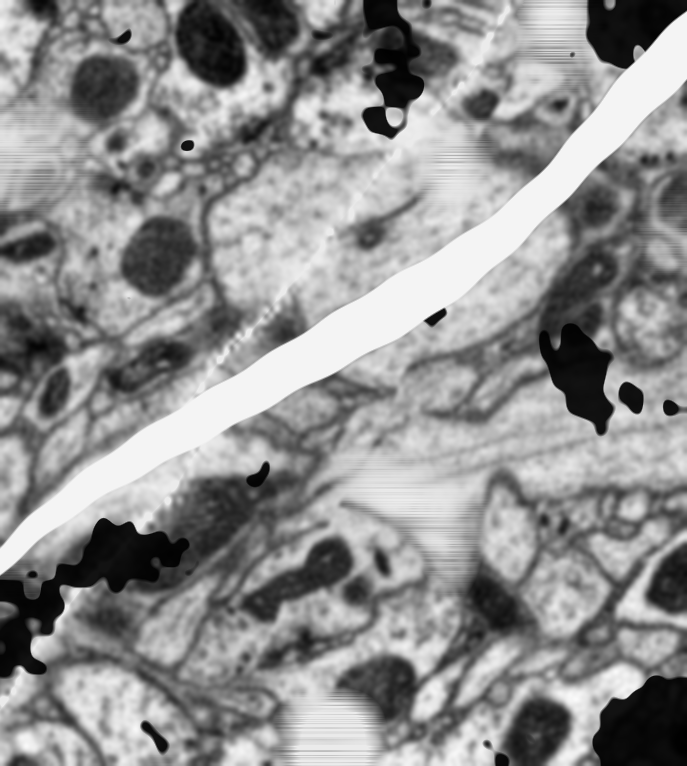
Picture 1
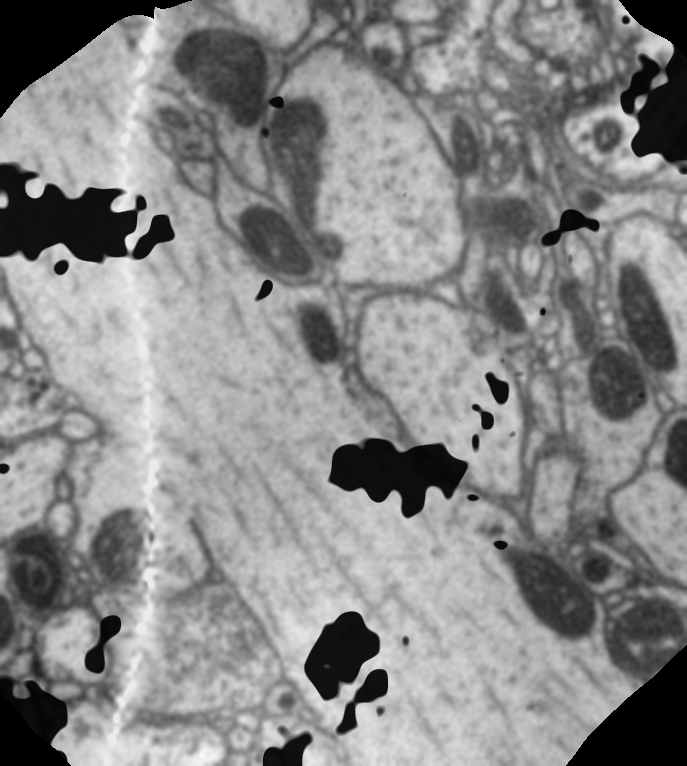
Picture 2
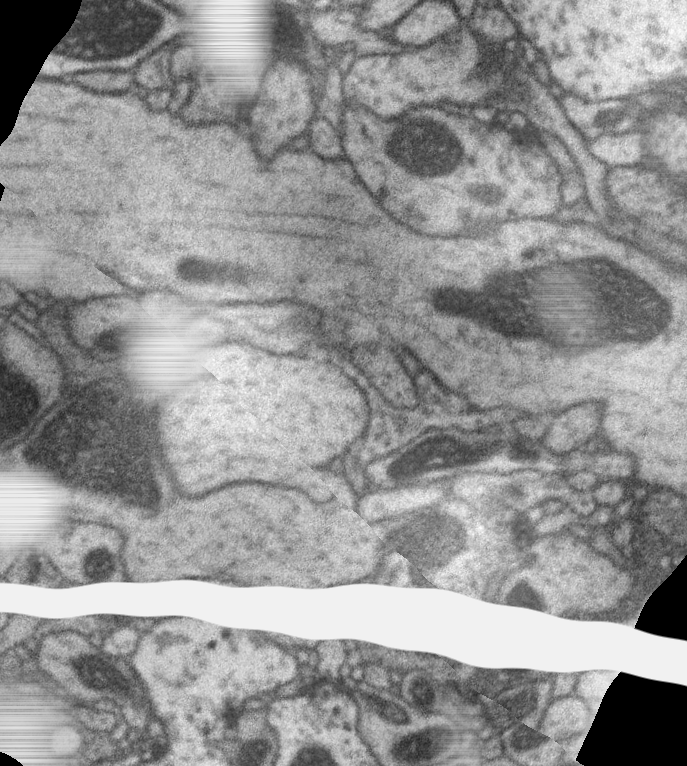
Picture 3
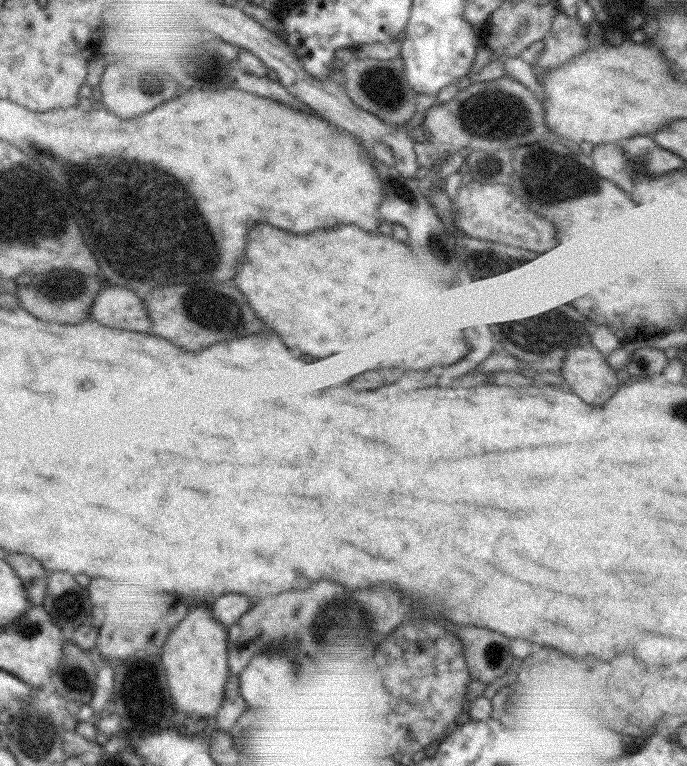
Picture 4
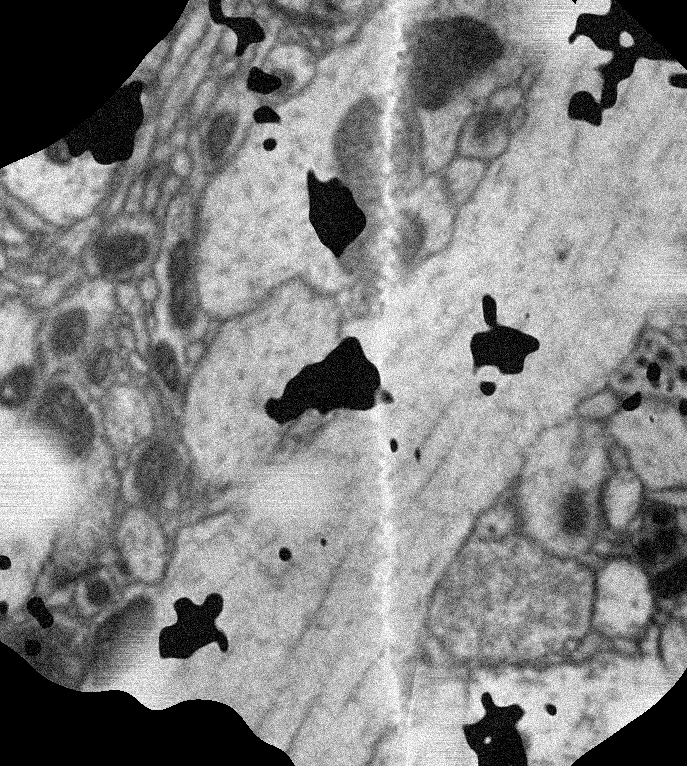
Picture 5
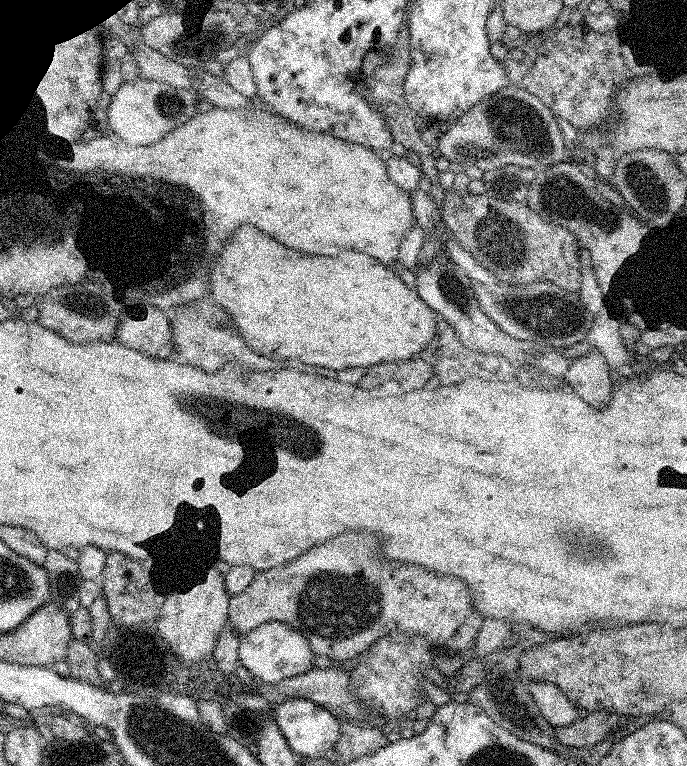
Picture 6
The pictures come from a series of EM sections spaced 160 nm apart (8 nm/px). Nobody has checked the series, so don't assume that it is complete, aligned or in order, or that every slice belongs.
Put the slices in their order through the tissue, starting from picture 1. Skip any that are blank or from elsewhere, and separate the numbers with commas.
1, 3, 6, 4, 5, 2

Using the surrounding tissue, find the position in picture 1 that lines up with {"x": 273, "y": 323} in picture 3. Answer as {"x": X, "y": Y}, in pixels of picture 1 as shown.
{"x": 437, "y": 381}

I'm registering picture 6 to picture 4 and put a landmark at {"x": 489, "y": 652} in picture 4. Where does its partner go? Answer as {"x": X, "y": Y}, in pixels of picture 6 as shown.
{"x": 485, "y": 638}

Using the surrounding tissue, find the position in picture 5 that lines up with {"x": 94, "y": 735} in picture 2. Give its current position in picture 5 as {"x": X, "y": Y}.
{"x": 611, "y": 708}

